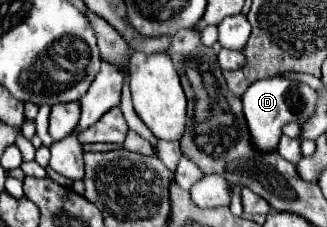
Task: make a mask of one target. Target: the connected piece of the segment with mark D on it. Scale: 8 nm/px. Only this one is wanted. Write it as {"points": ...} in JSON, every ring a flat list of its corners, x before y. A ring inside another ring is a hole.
{"points":[[280,75,270,77,270,79,260,79,248,87,248,91,242,95,244,103,244,119,248,125,250,141,252,147,260,153,272,153,276,151,276,145,282,137,282,125,296,121,304,123,306,121,306,103,308,103,308,91,306,85,302,83,292,83]]}

